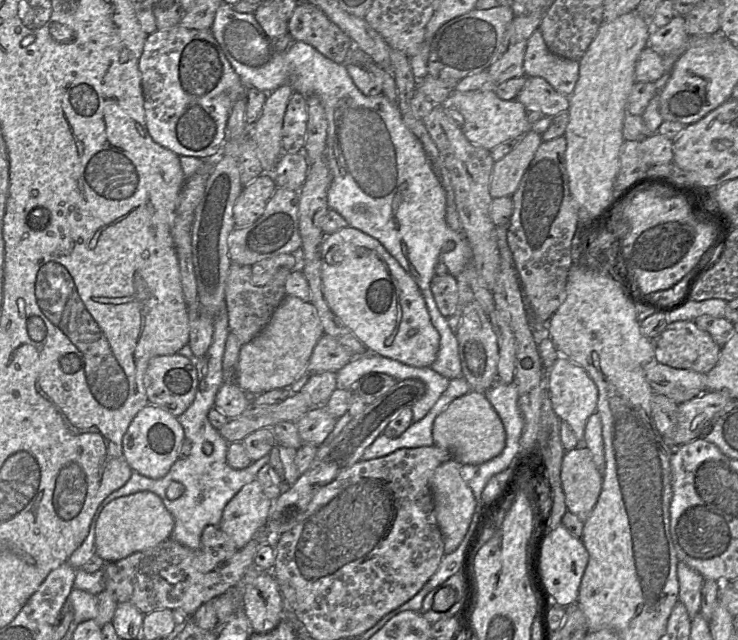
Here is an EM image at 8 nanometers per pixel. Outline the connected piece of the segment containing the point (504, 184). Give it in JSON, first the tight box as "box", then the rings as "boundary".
{"box":[489,130,542,199],"boundary":[[[530,130],[515,148],[494,163],[489,183],[492,199],[512,196],[542,141],[539,133]]]}

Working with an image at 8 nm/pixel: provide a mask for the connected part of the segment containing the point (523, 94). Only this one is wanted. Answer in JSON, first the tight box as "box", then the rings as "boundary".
{"box":[515,77,569,117],"boundary":[[[528,77],[515,99],[524,106],[538,106],[547,117],[554,117],[569,108],[569,97],[558,93],[541,77]]]}

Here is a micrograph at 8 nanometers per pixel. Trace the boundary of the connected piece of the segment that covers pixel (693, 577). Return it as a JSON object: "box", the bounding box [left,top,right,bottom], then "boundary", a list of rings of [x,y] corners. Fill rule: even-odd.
{"box":[677,560,704,619],"boundary":[[[679,560],[677,565],[679,582],[679,601],[684,604],[690,619],[694,618],[701,610],[701,595],[704,577]]]}

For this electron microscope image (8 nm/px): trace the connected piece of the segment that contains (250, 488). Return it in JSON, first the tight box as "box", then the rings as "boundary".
{"box":[219,479,274,548],"boundary":[[[257,479],[244,485],[226,504],[219,523],[220,529],[234,542],[237,548],[244,547],[258,531],[263,530],[274,500],[269,499]]]}

